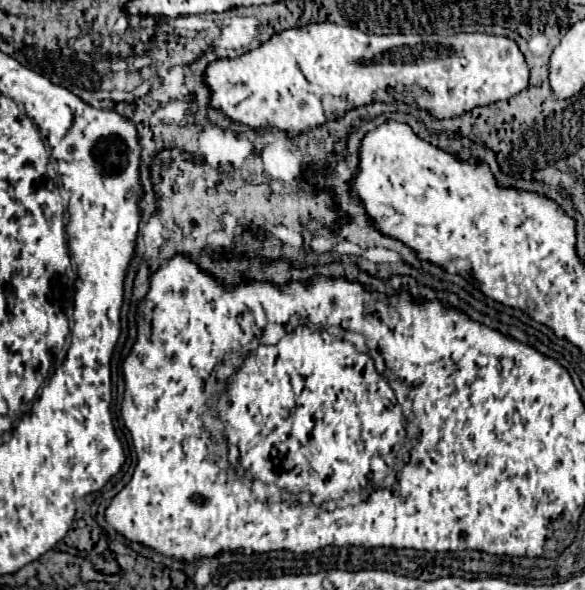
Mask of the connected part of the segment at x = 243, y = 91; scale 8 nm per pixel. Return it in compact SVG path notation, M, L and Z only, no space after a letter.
M330 22L272 34L268 42L238 58L218 58L210 62L202 74L210 88L210 108L220 110L228 120L246 124L256 132L262 128L276 128L290 138L306 130L316 130L326 122L340 120L348 110L374 102L404 102L416 110L426 110L434 120L458 118L478 106L488 106L522 92L528 86L528 76L528 64L510 38L490 34L376 36Z

